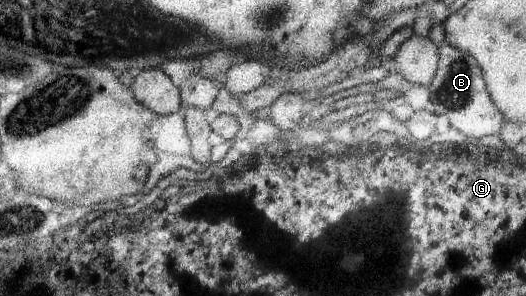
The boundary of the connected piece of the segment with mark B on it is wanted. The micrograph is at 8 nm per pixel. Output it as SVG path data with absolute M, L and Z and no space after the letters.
M442 43L436 49L436 53L438 53L438 65L434 77L428 85L428 91L432 105L436 105L438 111L442 111L442 109L448 111L448 113L438 113L438 115L448 119L444 123L450 123L452 129L464 133L470 139L498 133L504 119L486 93L482 72L474 57L470 57L468 53L453 48L446 43Z

